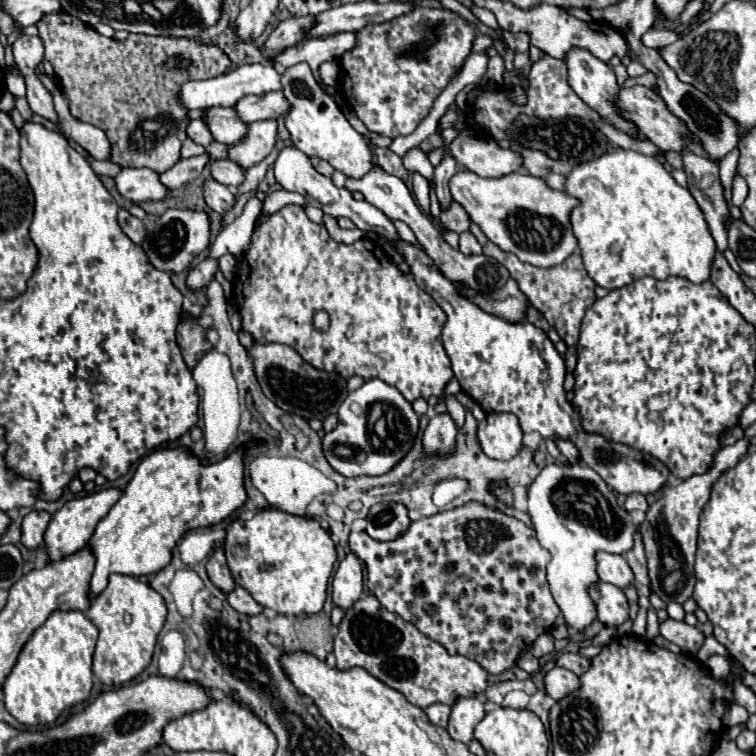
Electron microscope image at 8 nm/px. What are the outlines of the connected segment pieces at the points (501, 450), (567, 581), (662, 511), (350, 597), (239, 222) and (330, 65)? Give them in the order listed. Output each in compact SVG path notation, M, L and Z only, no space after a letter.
M488 414L478 424L478 440L488 458L510 460L522 450L522 430L514 414Z
M548 464L538 478L528 488L528 514L532 516L532 524L538 532L538 542L542 548L550 552L548 562L548 584L552 596L566 620L566 624L578 632L586 630L596 618L596 604L590 598L590 588L600 582L596 572L596 554L626 554L634 546L634 534L638 532L638 524L632 516L618 504L616 494L606 486L606 482L586 464Z
M742 438L736 444L722 448L714 458L712 468L706 474L692 476L692 478L688 478L688 480L684 480L676 486L664 486L656 494L656 502L648 508L646 520L640 524L640 534L642 534L642 540L644 540L644 548L646 548L652 590L664 602L684 604L692 596L694 582L696 582L696 578L694 578L694 556L696 556L700 512L710 498L712 484L718 480L718 476L724 470L738 464L738 460L746 454L746 448L748 448L748 438Z
M348 554L332 580L332 602L334 606L348 610L354 606L354 602L362 596L364 580L362 580L362 562L354 556Z
M250 198L244 212L218 234L216 242L210 248L210 256L220 258L224 254L236 254L236 256L244 254L250 246L254 222L260 214L260 208L262 208L262 202L258 198Z
M324 62L324 64L320 64L320 80L322 80L326 86L336 86L336 84L338 84L338 78L340 78L340 70L336 68L334 62Z

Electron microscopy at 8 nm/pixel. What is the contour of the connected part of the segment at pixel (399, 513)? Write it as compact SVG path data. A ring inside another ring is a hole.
M378 502L368 512L366 532L374 540L394 540L410 526L408 510L396 502Z

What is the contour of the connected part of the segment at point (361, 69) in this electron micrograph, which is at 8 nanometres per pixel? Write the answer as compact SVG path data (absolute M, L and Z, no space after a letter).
M422 6L390 22L366 26L358 30L356 48L346 52L340 58L340 66L342 66L340 90L346 94L352 110L366 124L370 132L384 134L390 138L408 136L430 112L434 100L448 86L452 76L462 68L464 60L470 56L470 46L474 38L476 38L476 26L466 22L456 12L438 10L438 8L422 8Z

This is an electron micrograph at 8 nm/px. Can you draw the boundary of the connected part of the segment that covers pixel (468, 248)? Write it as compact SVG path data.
M466 230L466 232L460 234L460 252L466 254L466 256L482 252L482 246L478 244L478 240L474 238L474 234L470 230Z

